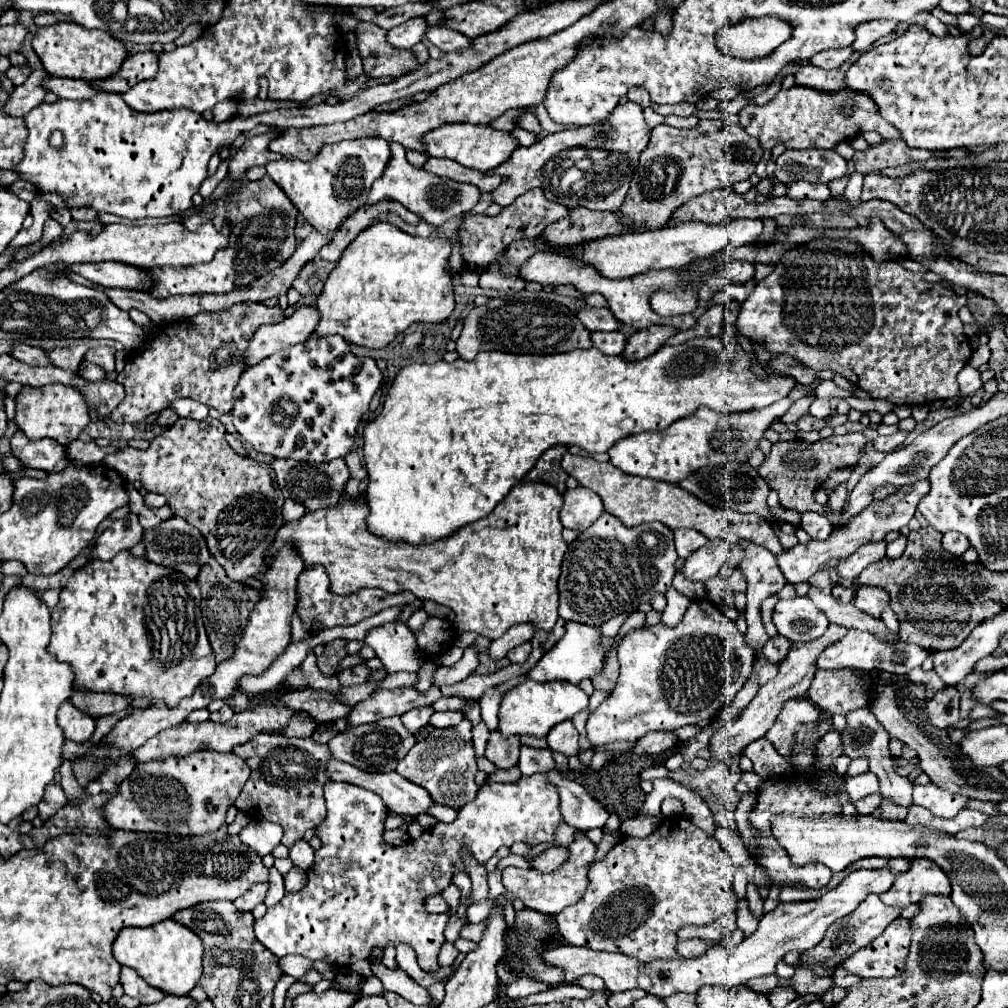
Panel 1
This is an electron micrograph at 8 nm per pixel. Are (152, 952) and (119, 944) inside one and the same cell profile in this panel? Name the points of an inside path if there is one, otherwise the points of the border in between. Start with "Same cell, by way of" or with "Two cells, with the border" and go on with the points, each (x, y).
Same cell, by way of (135, 952)

